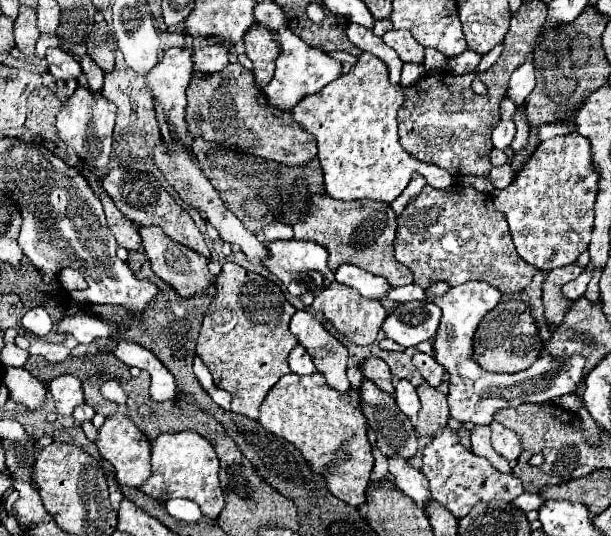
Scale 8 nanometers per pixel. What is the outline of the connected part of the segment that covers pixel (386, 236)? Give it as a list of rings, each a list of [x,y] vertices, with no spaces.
[[[313,195],[309,213],[303,221],[295,223],[295,239],[311,239],[327,249],[329,269],[335,271],[343,263],[357,265],[367,273],[385,277],[393,287],[413,283],[411,271],[393,257],[395,239],[395,211],[387,203],[377,203],[371,199],[363,201],[337,201],[329,195]]]

